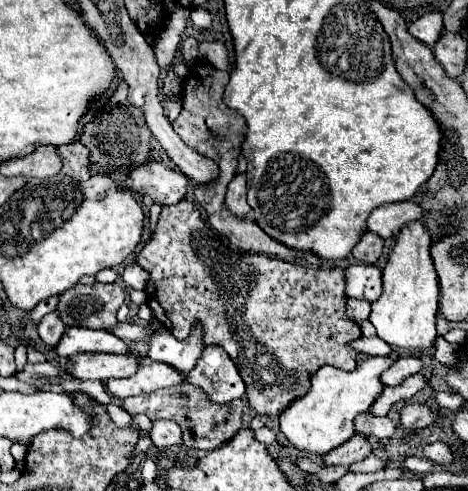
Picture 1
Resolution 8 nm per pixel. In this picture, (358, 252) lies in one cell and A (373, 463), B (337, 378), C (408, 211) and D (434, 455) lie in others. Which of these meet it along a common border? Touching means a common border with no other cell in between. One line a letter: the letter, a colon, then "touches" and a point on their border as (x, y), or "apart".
A: apart
B: apart
C: touches (376, 233)
D: apart

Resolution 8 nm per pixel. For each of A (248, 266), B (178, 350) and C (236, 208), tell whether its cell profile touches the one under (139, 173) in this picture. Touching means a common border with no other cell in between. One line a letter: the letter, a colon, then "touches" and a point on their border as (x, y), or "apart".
A: touches (173, 204)
B: apart
C: apart

